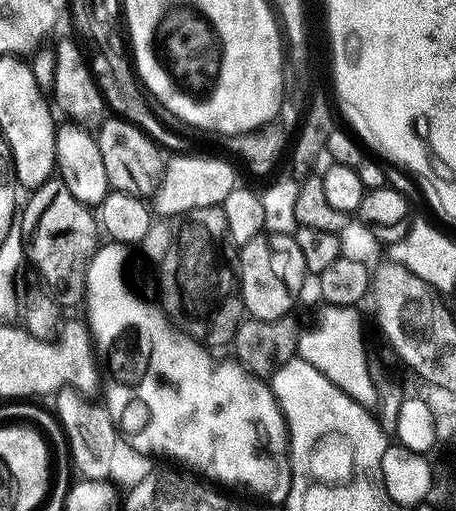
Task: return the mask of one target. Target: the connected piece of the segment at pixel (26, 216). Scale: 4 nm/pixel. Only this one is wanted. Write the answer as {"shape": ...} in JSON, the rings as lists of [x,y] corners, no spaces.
{"shape":[[[57,178],[45,180],[38,188],[29,193],[30,201],[26,209],[21,209],[20,219],[22,221],[22,238],[26,241],[27,261],[46,279],[45,287],[56,297],[59,305],[83,303],[86,294],[86,275],[90,259],[100,247],[100,225],[95,213],[87,205],[81,204],[76,198],[72,198],[72,190]]]}

